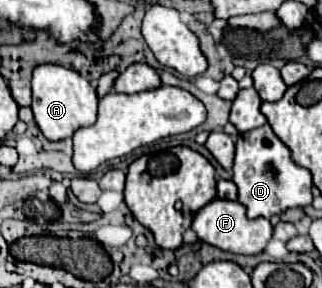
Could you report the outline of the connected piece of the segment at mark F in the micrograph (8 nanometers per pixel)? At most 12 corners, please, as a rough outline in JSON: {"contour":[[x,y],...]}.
{"contour":[[214,199],[192,221],[218,249],[260,253],[268,219],[248,219],[238,201]]}

